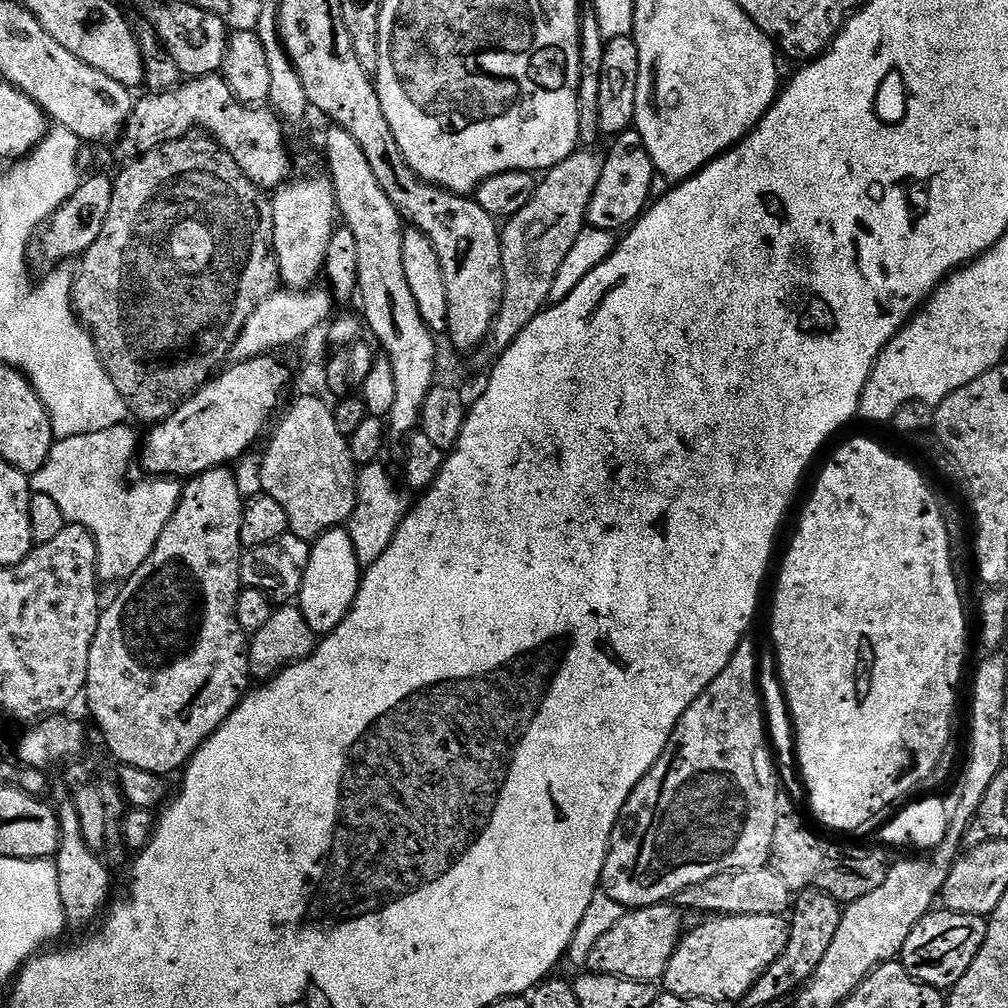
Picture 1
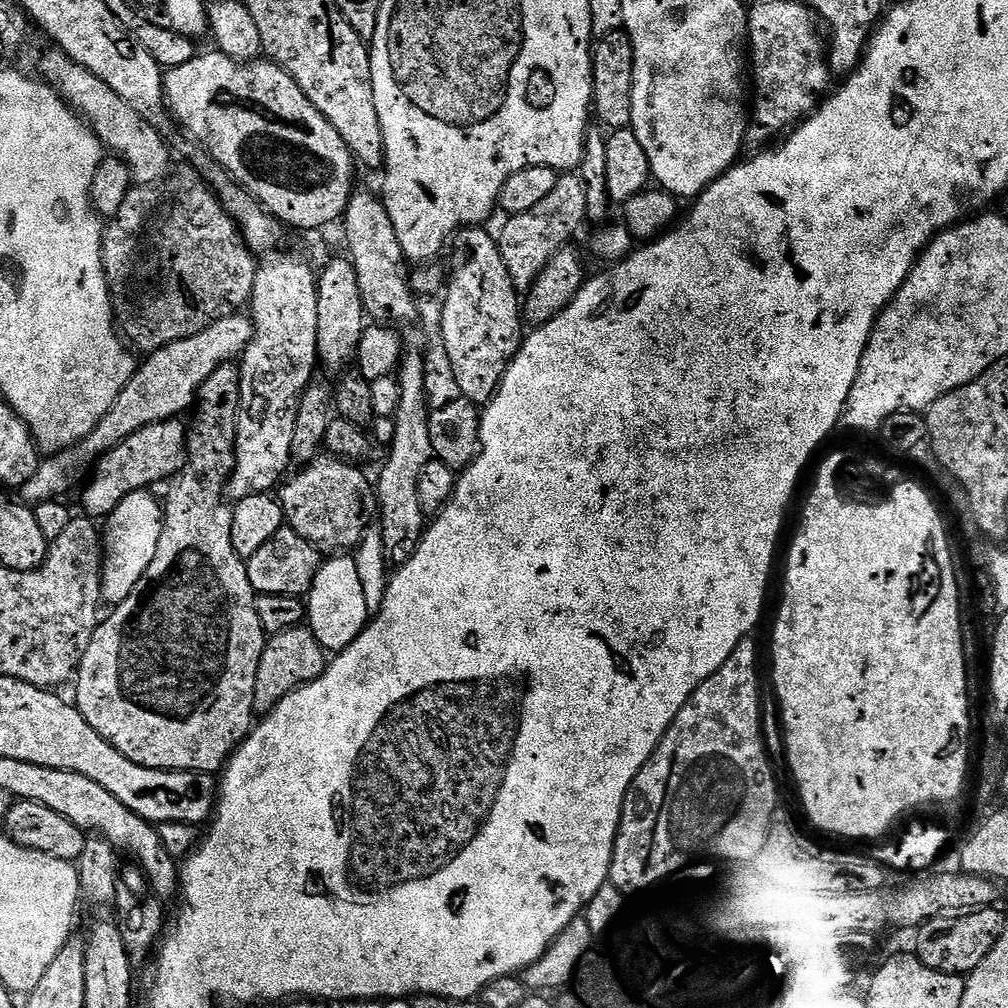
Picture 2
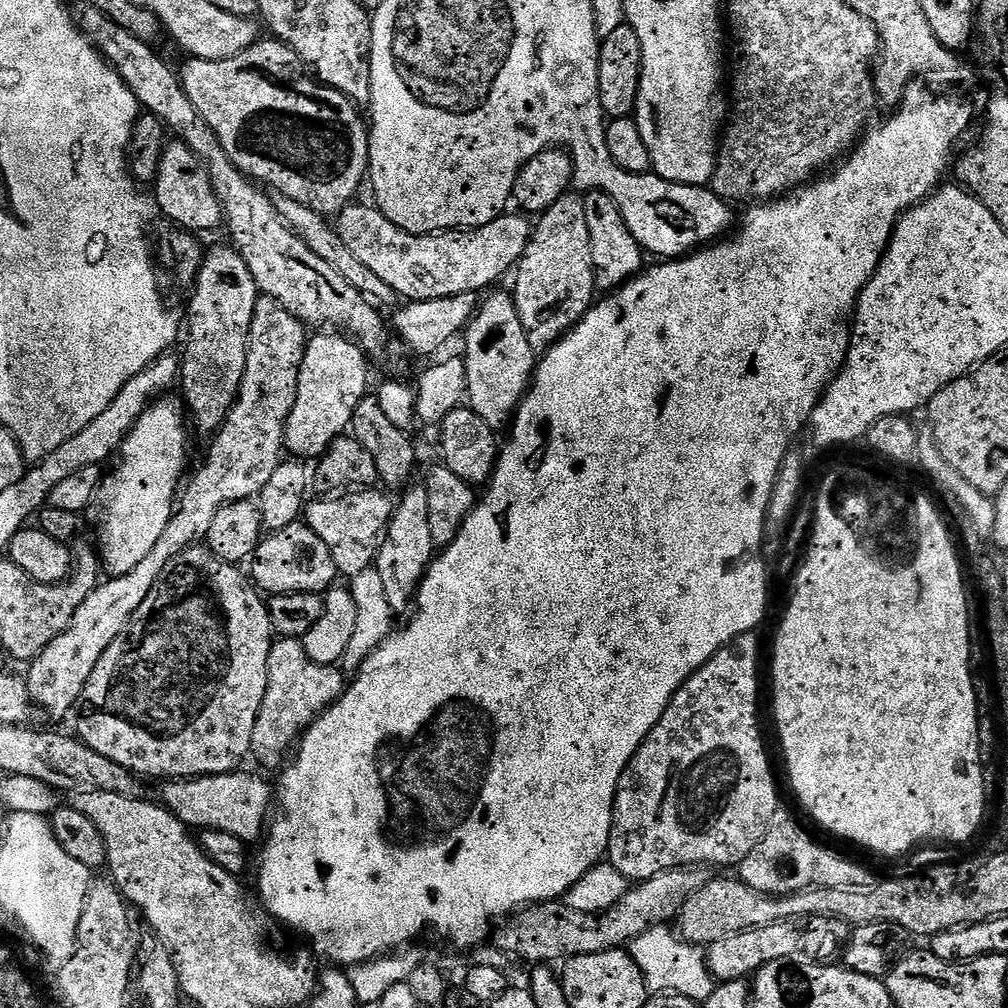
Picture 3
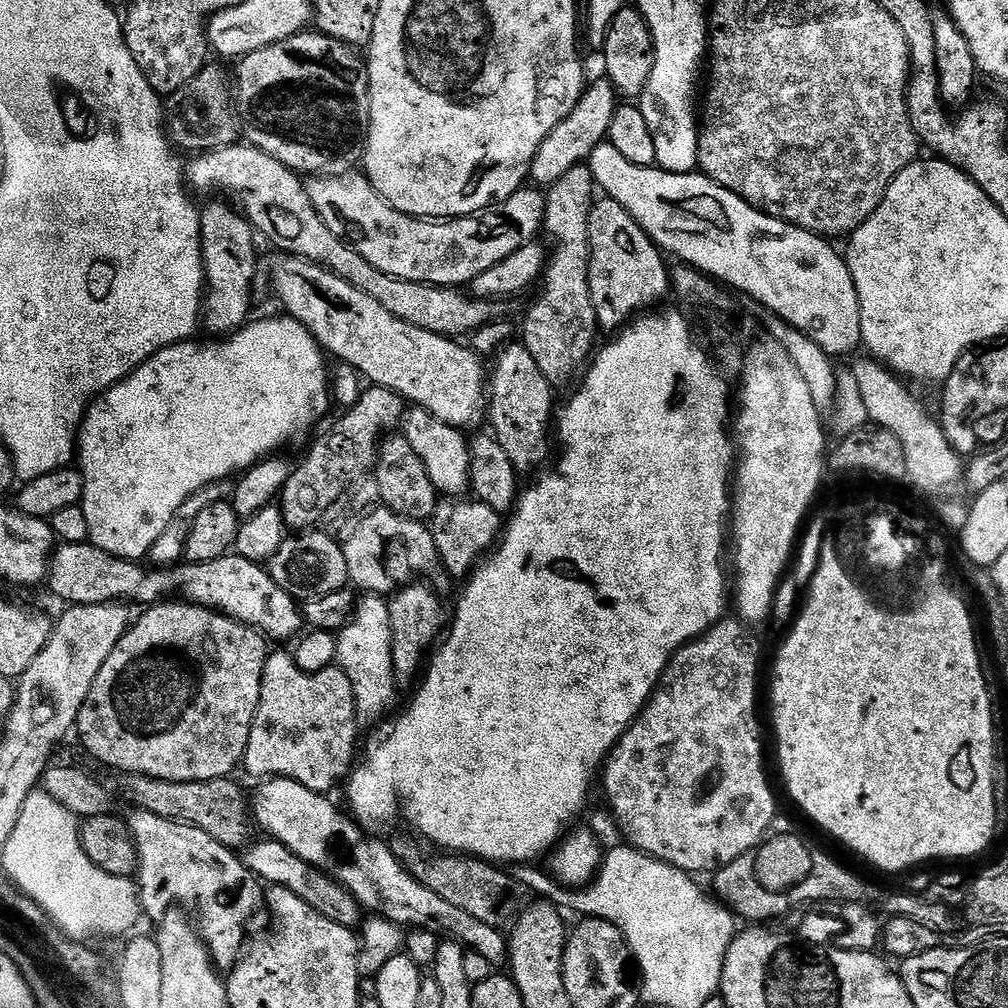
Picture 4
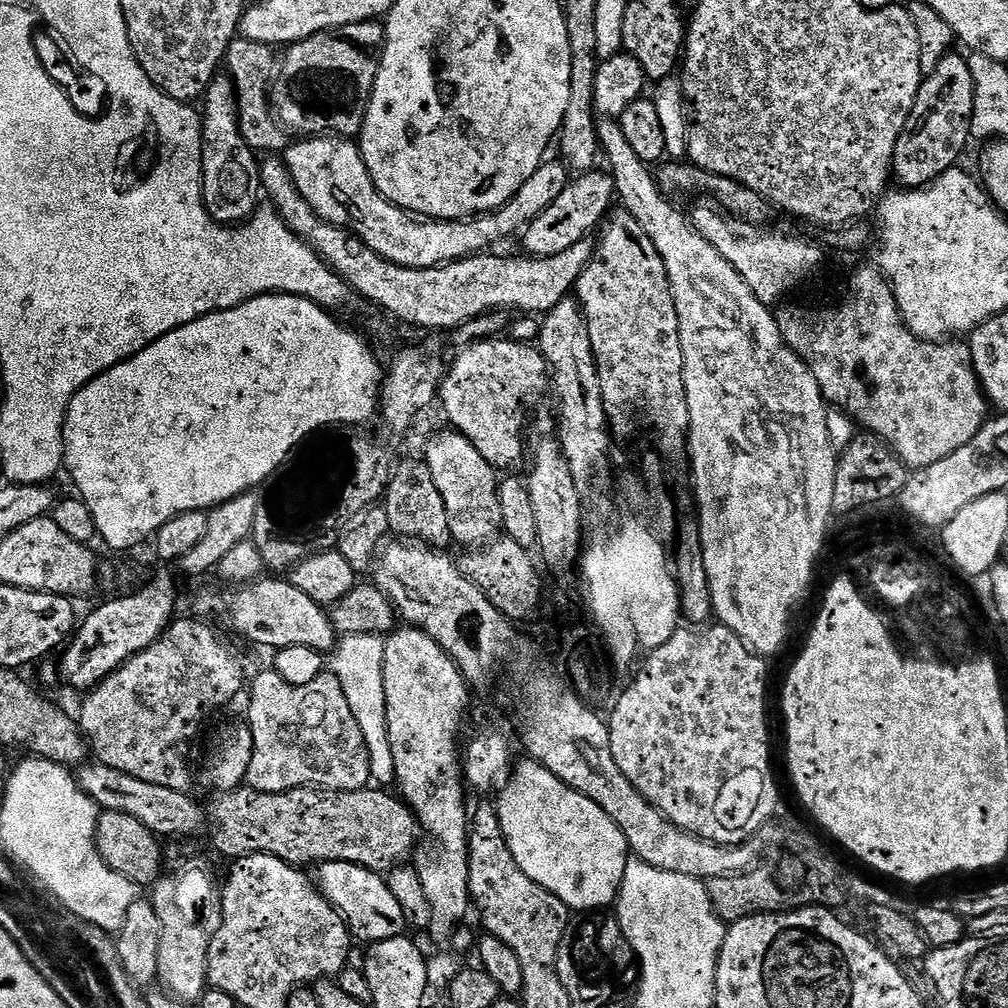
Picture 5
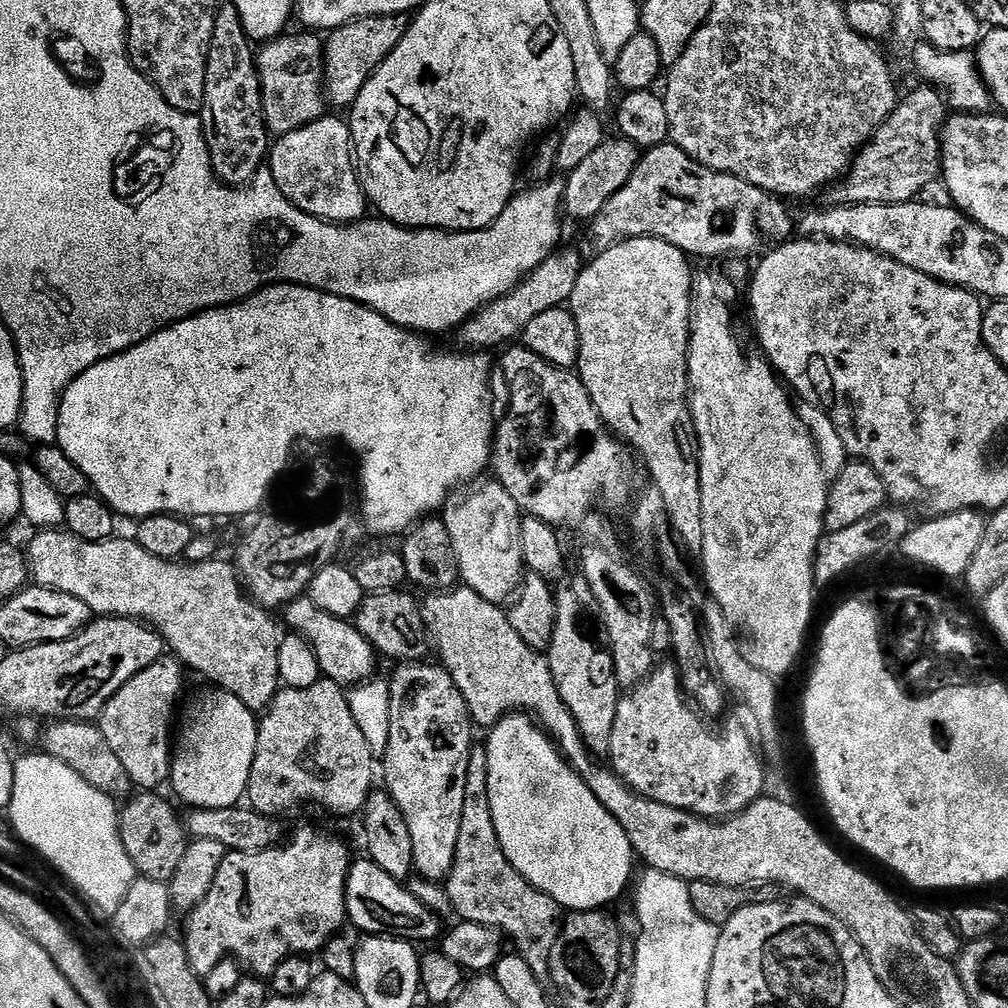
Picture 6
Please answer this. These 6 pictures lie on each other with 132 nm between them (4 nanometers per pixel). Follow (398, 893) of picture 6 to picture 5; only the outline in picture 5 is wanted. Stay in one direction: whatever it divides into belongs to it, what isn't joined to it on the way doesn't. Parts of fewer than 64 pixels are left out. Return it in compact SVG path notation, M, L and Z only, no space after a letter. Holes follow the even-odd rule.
M326 862L319 865L318 872L320 892L336 907L357 941L365 940L365 945L371 946L380 940L405 935L408 923L402 914L402 906L398 906L398 898L390 894L388 881L381 873L350 862Z

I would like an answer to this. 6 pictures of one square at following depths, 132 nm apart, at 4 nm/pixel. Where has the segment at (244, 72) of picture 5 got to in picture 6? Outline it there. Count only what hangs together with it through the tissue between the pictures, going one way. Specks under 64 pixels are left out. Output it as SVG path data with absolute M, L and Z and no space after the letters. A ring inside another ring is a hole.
M300 30L297 36L281 34L274 40L265 40L255 53L256 70L260 75L260 93L264 124L273 137L279 138L326 115L324 95L324 45L317 33Z

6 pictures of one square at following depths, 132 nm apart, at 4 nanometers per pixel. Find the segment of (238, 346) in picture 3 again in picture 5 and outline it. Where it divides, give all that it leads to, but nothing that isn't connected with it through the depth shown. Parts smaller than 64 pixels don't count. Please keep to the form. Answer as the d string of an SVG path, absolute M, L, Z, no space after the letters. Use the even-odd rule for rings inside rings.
M217 75L204 91L200 122L200 161L204 183L204 205L217 224L239 226L251 217L262 200L257 153L242 138L240 114L236 107L236 86L231 76Z

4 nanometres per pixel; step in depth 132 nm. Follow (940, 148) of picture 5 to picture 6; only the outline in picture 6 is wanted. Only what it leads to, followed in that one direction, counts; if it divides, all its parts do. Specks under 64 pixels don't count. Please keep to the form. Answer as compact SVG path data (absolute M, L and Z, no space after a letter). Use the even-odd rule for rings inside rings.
M919 87L897 103L888 121L857 152L852 167L827 189L826 195L833 205L905 204L916 200L923 188L941 179L940 133L950 108L938 88Z

